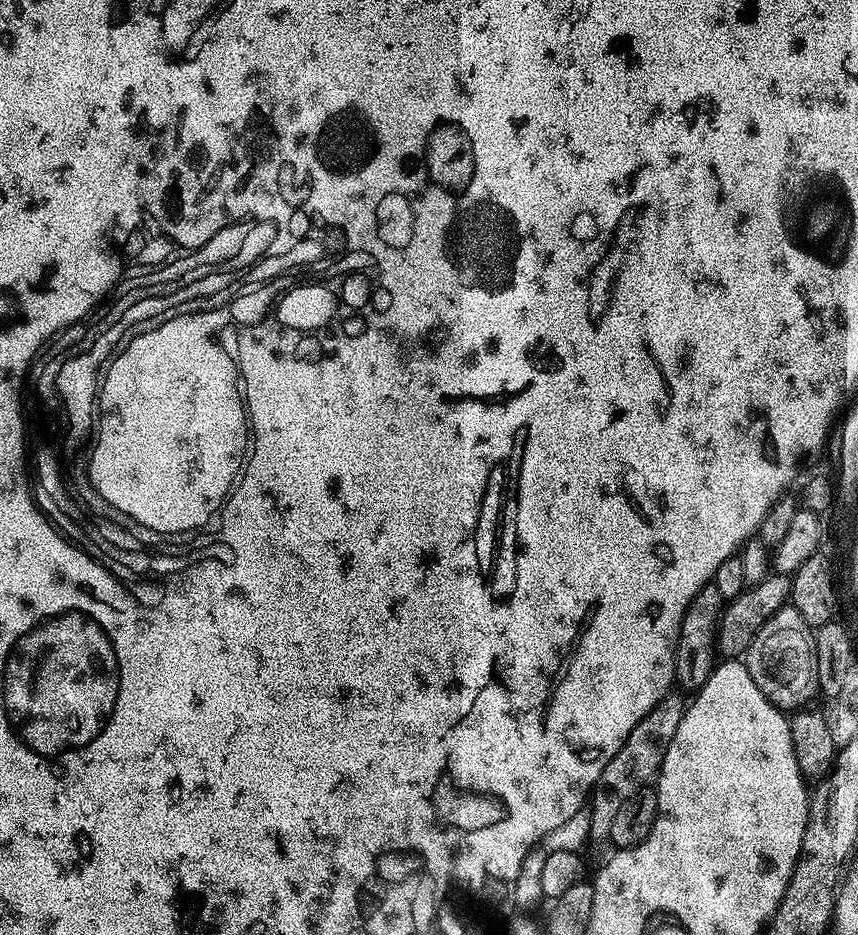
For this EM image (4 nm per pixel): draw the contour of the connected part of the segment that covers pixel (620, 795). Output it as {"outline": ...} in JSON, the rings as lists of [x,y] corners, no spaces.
{"outline":[[[676,695],[665,696],[646,718],[638,722],[634,730],[627,735],[626,742],[619,748],[618,754],[606,764],[606,769],[600,775],[600,781],[593,789],[590,798],[592,832],[595,835],[606,836],[610,824],[625,800],[636,794],[638,790],[647,787],[659,775],[666,750],[674,734],[677,733],[678,723],[684,717],[685,701],[682,702]]]}

